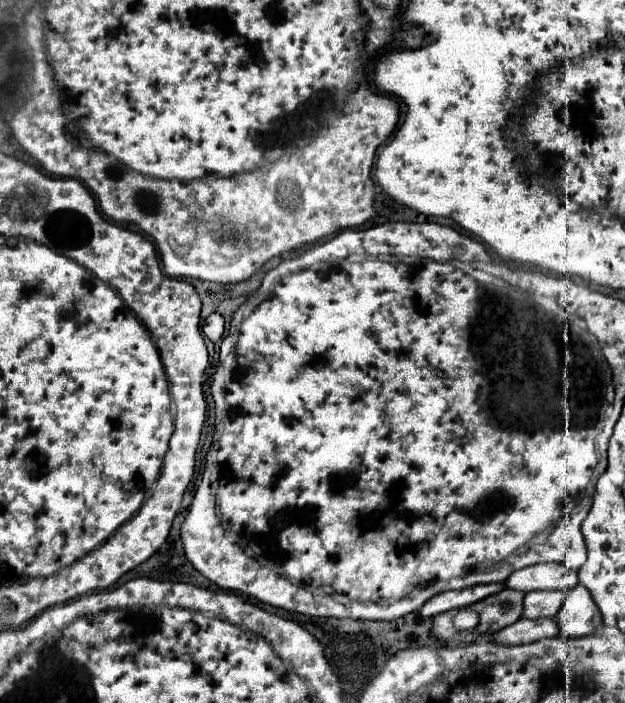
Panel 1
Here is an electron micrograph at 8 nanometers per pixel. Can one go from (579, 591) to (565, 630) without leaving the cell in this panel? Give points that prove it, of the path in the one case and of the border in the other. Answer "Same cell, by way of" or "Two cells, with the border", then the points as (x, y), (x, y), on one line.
Same cell, by way of (577, 621)

